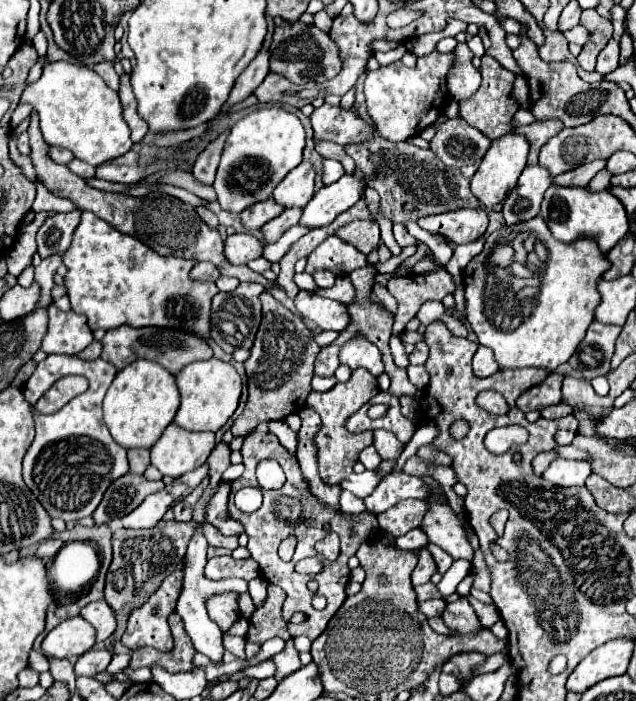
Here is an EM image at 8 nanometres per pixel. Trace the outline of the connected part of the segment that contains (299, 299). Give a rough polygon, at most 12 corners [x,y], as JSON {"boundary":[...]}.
{"boundary":[[312,292],[294,304],[322,330],[340,332],[350,322],[344,304]]}

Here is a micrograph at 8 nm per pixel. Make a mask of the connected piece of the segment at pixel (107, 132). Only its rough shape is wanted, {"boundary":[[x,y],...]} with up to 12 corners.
{"boundary":[[50,62],[22,102],[48,144],[94,168],[134,144],[118,92]]}

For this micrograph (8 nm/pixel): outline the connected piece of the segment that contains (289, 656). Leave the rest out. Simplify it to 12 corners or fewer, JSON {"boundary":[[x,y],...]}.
{"boundary":[[292,638],[282,654],[274,656],[276,680],[302,666]]}

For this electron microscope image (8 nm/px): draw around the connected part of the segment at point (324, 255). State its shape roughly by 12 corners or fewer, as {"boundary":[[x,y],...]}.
{"boundary":[[336,236],[307,259],[305,272],[348,276],[368,266],[362,252]]}

